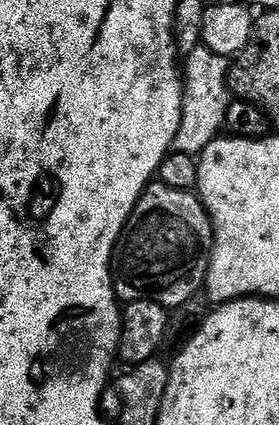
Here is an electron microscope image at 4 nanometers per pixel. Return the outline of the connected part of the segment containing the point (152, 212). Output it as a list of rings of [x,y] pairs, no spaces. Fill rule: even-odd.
[[[150,182],[117,239],[113,254],[113,288],[118,301],[150,300],[159,302],[164,308],[176,310],[183,307],[197,291],[200,293],[204,289],[212,259],[213,223],[200,199],[193,192],[171,190],[171,186],[166,184]]]

